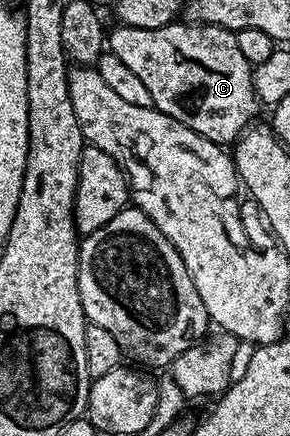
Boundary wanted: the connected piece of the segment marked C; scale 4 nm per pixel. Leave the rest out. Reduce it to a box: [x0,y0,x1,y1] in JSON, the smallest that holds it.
[108,23,260,147]

